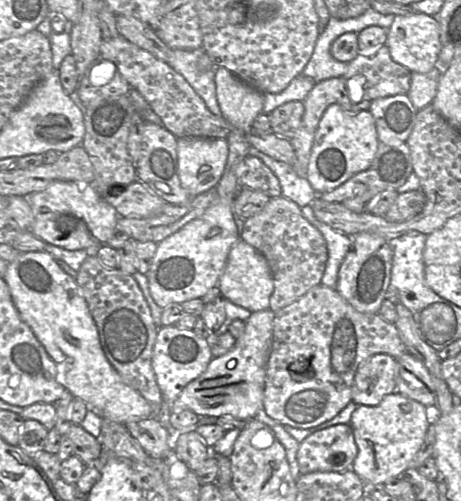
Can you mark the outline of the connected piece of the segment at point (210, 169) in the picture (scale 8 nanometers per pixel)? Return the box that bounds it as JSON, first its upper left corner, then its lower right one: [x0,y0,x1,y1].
[178,138,228,197]

